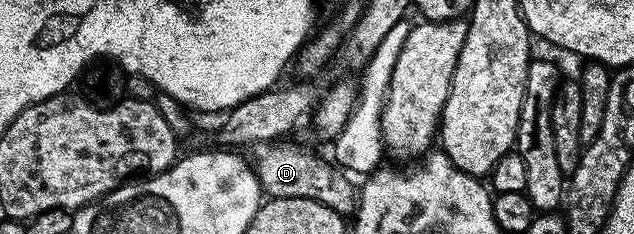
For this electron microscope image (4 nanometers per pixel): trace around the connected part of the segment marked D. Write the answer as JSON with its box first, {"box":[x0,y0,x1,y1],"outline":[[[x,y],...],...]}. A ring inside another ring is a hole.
{"box":[249,140,359,215],"outline":[[[280,140],[252,145],[249,156],[262,191],[271,198],[311,198],[312,201],[322,202],[336,213],[352,215],[356,211],[359,195],[356,185],[353,186],[351,182],[353,180],[330,159],[325,160],[289,142],[291,141]]]}

